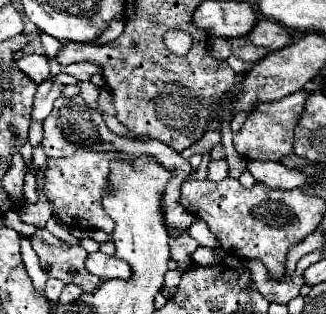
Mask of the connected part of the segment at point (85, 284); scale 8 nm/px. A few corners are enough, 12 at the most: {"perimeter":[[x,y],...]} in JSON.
{"perimeter":[[46,227],[32,247],[50,277],[94,291],[100,279],[86,271],[88,253]]}

